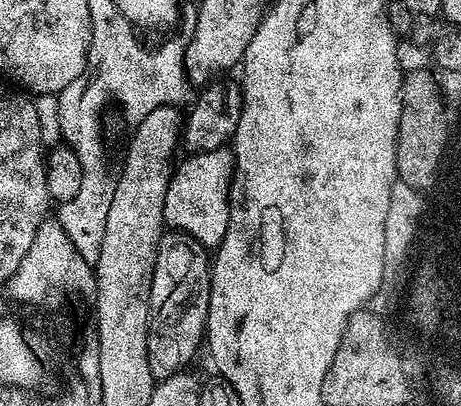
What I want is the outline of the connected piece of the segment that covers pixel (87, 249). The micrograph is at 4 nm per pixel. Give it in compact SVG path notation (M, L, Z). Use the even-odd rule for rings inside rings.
M75 99L72 107L62 113L61 139L70 145L80 158L82 181L76 198L68 198L68 202L57 205L56 219L63 226L68 238L75 244L75 250L93 266L98 262L98 250L104 242L104 226L108 222L108 206L112 206L115 181L112 179L112 172L110 176L109 170L106 169L107 145L104 142L96 142L94 126L88 126L84 122L84 118L88 116L78 116L84 110L90 108L82 108L82 103ZM84 128L92 128L92 130L84 130Z

